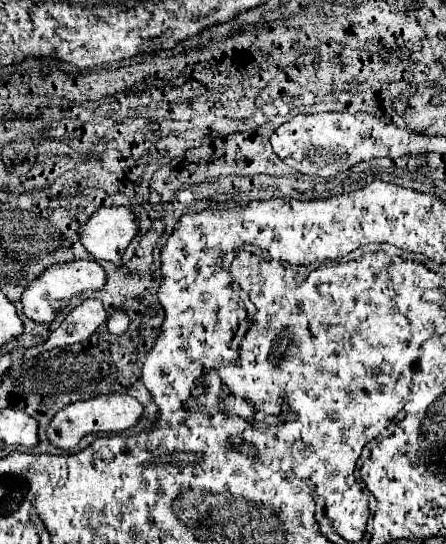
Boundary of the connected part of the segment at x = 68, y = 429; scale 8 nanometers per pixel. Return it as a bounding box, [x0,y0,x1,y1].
[46,394,142,450]

